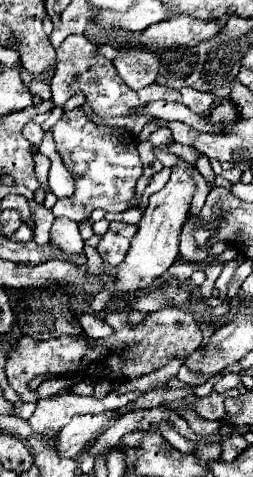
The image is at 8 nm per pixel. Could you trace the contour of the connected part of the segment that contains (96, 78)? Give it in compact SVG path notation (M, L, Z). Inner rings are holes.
M72 35L72 37L64 39L64 43L58 47L58 65L56 65L56 75L52 79L52 103L56 107L62 107L78 91L84 93L86 103L92 107L92 111L98 117L130 115L134 109L138 109L138 107L142 107L150 101L156 101L156 99L176 101L176 103L186 105L194 113L206 113L212 107L212 101L214 101L212 93L202 93L202 91L196 91L196 89L190 89L190 87L176 91L176 89L168 89L168 87L158 85L158 87L144 87L140 91L132 91L116 75L114 63L104 59L104 55L98 53L98 45L90 43L84 35Z

